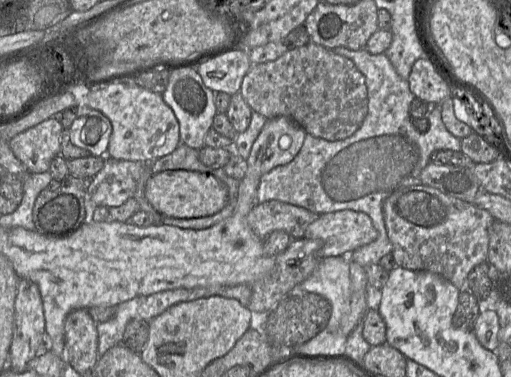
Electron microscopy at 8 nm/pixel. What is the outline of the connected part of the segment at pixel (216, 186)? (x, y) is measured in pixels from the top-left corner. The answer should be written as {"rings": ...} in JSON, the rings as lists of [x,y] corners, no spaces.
{"rings":[[[165,170],[152,175],[145,185],[145,197],[161,215],[190,219],[211,216],[228,201],[227,186],[215,176],[187,170]]]}

